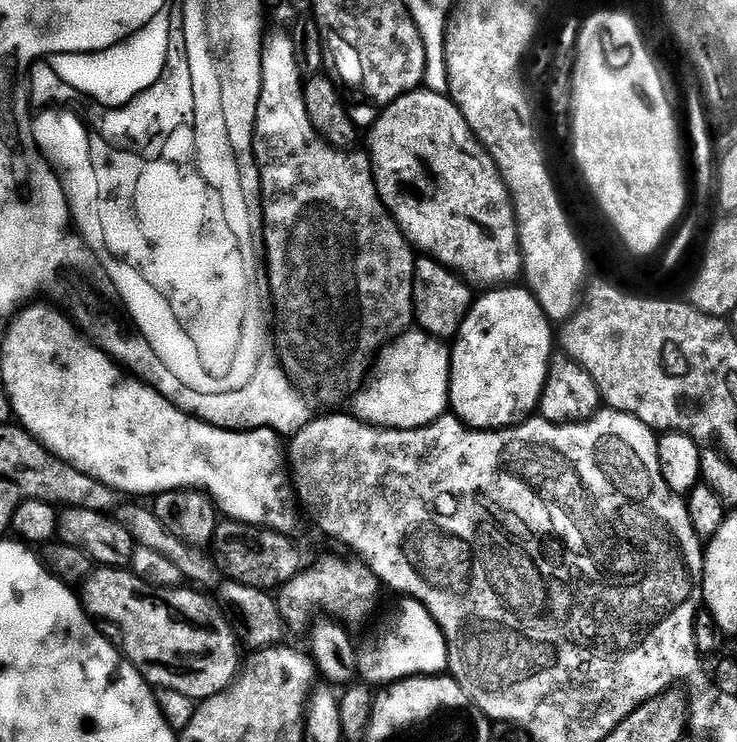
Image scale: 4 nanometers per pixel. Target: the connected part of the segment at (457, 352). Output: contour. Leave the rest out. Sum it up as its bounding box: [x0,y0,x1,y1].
[448,286,554,430]

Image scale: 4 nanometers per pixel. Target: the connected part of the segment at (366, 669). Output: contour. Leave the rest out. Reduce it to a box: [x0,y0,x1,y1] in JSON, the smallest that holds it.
[361,597,448,686]

